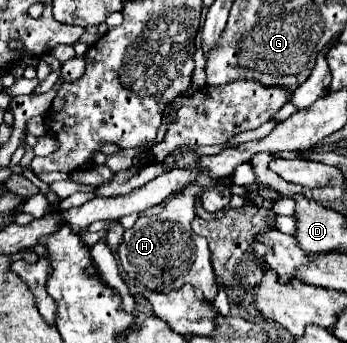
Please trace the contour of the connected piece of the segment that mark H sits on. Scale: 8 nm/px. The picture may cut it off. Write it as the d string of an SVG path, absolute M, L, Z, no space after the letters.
M181 192L165 204L161 214L141 216L131 230L125 230L117 254L125 274L143 284L147 290L167 292L173 288L177 290L183 284L191 284L203 292L205 302L213 304L217 296L217 282L209 258L207 240L191 230L193 218L193 196Z

